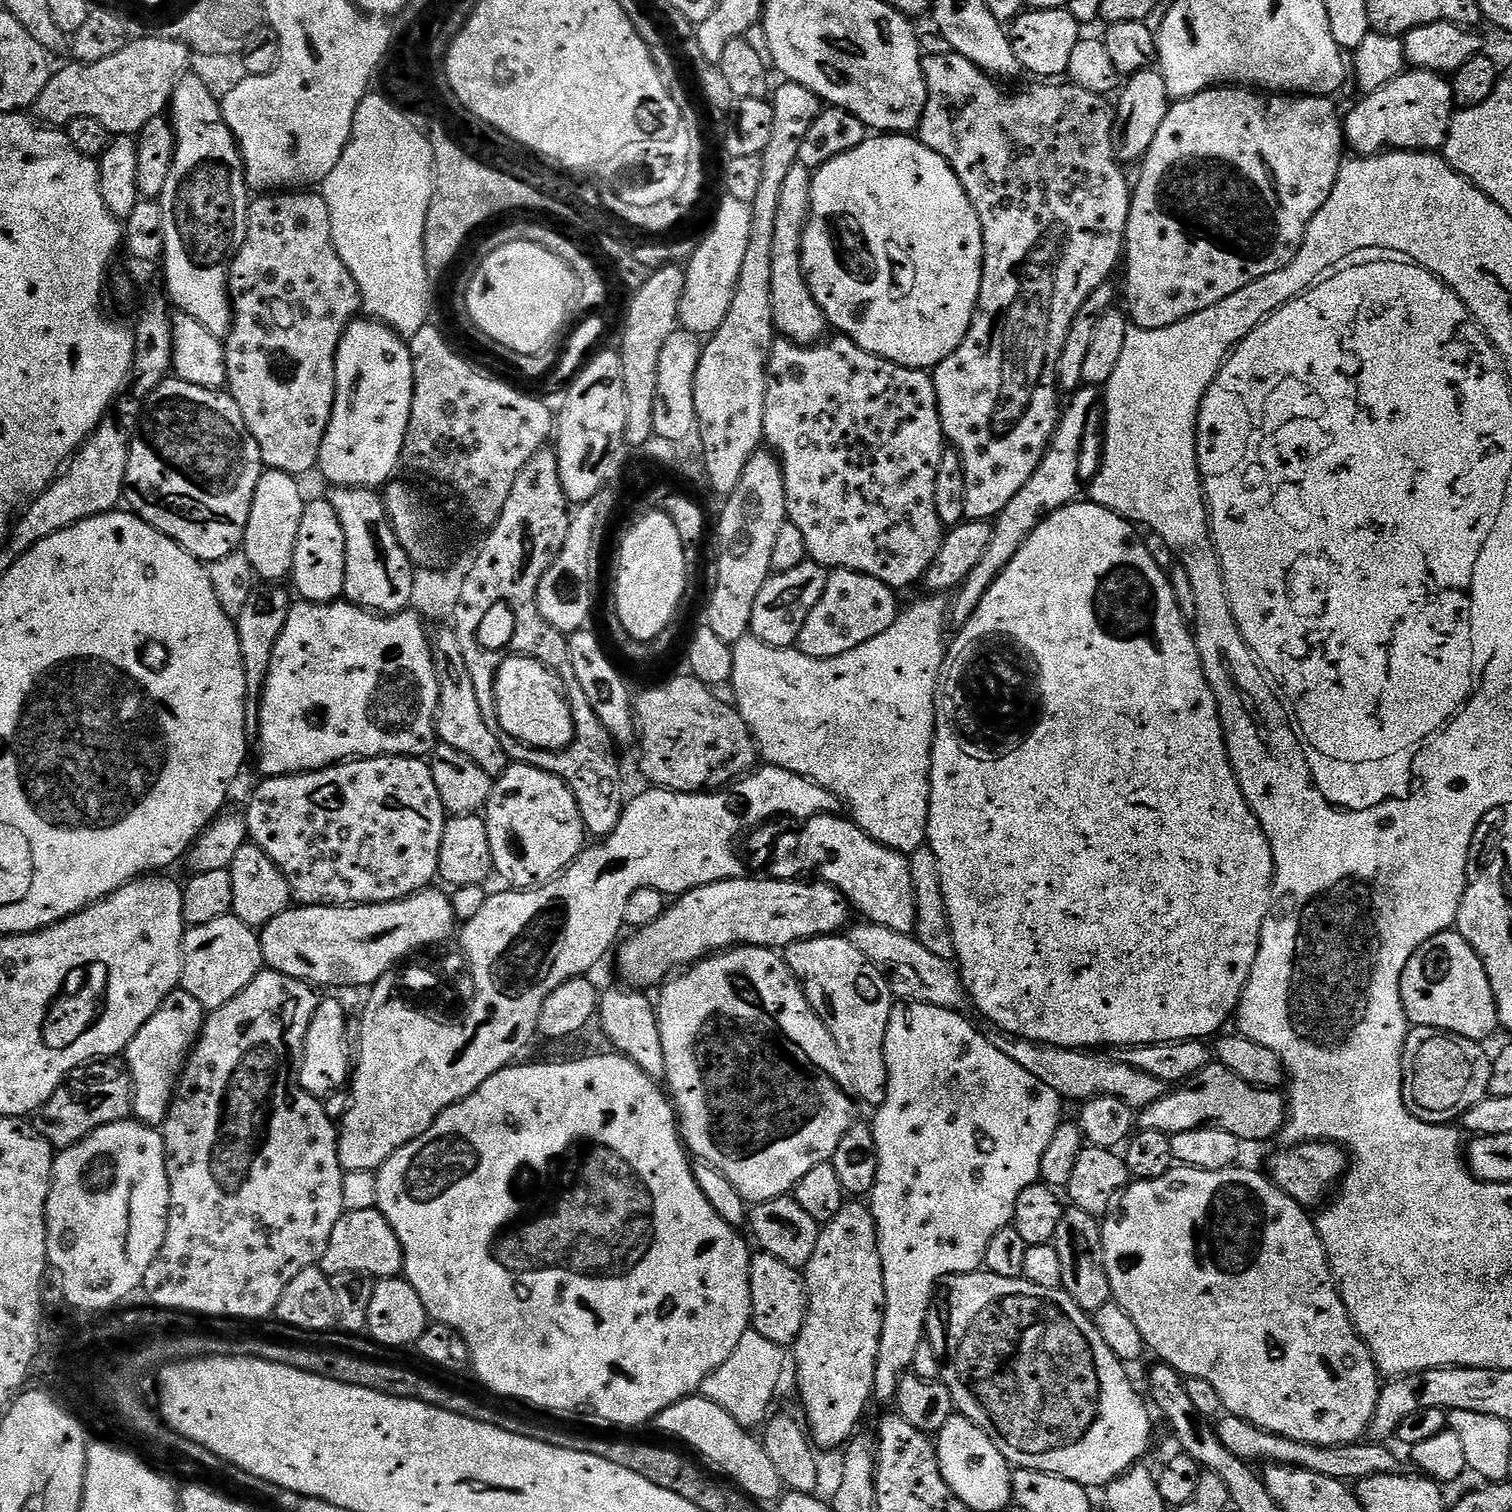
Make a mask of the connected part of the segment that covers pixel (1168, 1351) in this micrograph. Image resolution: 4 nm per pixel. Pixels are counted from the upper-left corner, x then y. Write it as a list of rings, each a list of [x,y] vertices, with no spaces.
[[[1173,1166],[1162,1178],[1129,1183],[1118,1200],[1120,1213],[1117,1216],[1109,1215],[1100,1230],[1106,1274],[1112,1287],[1112,1300],[1122,1310],[1126,1310],[1130,1318],[1134,1318],[1134,1326],[1142,1330],[1145,1345],[1151,1351],[1153,1348],[1163,1363],[1185,1378],[1193,1376],[1210,1382],[1210,1386],[1218,1390],[1218,1398],[1222,1398],[1222,1406],[1227,1415],[1242,1418],[1267,1432],[1282,1434],[1286,1438],[1294,1438],[1298,1442],[1314,1446],[1342,1446],[1363,1441],[1371,1429],[1374,1410],[1378,1406],[1382,1376],[1376,1367],[1372,1351],[1356,1333],[1356,1327],[1342,1302],[1320,1232],[1316,1229],[1313,1217],[1308,1217],[1311,1215],[1301,1204],[1294,1202],[1290,1194],[1272,1183],[1263,1171],[1251,1172],[1248,1168],[1240,1167],[1207,1172],[1201,1168]]]

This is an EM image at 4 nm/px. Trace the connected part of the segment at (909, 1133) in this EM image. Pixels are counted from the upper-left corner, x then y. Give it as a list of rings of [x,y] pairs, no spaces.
[[[900,1002],[893,1007],[890,1022],[886,1026],[886,1042],[884,1043],[886,1070],[888,1071],[886,1102],[882,1102],[880,1107],[875,1109],[873,1116],[876,1117],[871,1117],[870,1120],[874,1142],[878,1146],[878,1178],[870,1193],[870,1207],[876,1223],[878,1254],[882,1258],[884,1293],[886,1294],[884,1325],[878,1346],[878,1362],[874,1370],[874,1386],[872,1387],[877,1401],[879,1399],[888,1400],[888,1402],[895,1401],[896,1391],[902,1378],[909,1375],[914,1362],[914,1354],[917,1353],[919,1344],[926,1340],[928,1312],[932,1308],[941,1281],[947,1277],[956,1276],[960,1272],[977,1271],[986,1258],[986,1246],[990,1246],[990,1238],[994,1238],[998,1230],[1011,1225],[1018,1194],[1022,1194],[1022,1190],[1026,1190],[1040,1180],[1042,1154],[1046,1154],[1046,1146],[1050,1146],[1050,1138],[1054,1138],[1054,1130],[1058,1130],[1063,1117],[1060,1115],[1066,1108],[1065,1101],[1061,1100],[1057,1092],[1050,1090],[1050,1086],[1038,1082],[1034,1074],[1022,1070],[1022,1066],[1015,1064],[1011,1058],[1006,1058],[1006,1054],[1002,1054],[998,1046],[991,1044],[983,1031],[980,1033],[966,1017],[960,1015],[964,1014],[951,1008],[939,1008],[933,1004]]]

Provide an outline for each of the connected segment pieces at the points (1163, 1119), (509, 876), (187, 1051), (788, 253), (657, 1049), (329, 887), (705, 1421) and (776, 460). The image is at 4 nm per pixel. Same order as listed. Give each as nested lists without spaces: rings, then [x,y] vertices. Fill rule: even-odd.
[[[1209,1062],[1201,1072],[1165,1091],[1158,1102],[1138,1112],[1138,1124],[1143,1130],[1158,1130],[1173,1137],[1186,1130],[1217,1128],[1226,1130],[1226,1134],[1234,1134],[1234,1138],[1242,1142],[1279,1137],[1284,1131],[1285,1119],[1286,1096],[1283,1091],[1256,1088],[1218,1062]]]
[[[513,763],[501,776],[495,777],[486,805],[486,819],[495,875],[500,875],[508,883],[505,885],[516,890],[538,888],[550,883],[565,868],[569,868],[586,847],[584,819],[578,810],[574,794],[570,794],[567,786],[554,774],[543,772],[534,766]]]
[[[177,990],[164,999],[154,1018],[128,1043],[126,1067],[132,1075],[132,1110],[141,1124],[160,1126],[168,1117],[180,1073],[203,1033],[205,1019],[206,1010],[198,998],[190,998],[190,994]]]
[[[796,164],[790,170],[785,185],[782,186],[782,199],[778,202],[778,222],[774,224],[774,263],[770,277],[770,306],[774,310],[774,326],[785,340],[792,340],[801,346],[811,346],[825,339],[824,331],[830,325],[818,302],[808,288],[808,279],[802,270],[802,240],[812,211],[813,169]]]
[[[619,986],[606,991],[600,997],[598,1025],[608,1035],[615,1051],[628,1060],[633,1060],[653,1080],[664,1080],[664,1055],[660,1027],[656,1021],[656,1008],[647,1000],[645,993],[628,986]]]
[[[369,756],[345,760],[342,764],[334,764],[331,768],[323,768],[317,772],[298,772],[294,776],[269,776],[259,782],[261,784],[253,790],[252,797],[248,800],[248,812],[243,813],[243,818],[248,824],[248,839],[272,859],[274,866],[280,868],[297,905],[389,904],[395,900],[405,900],[416,892],[423,892],[433,883],[432,879],[437,879],[446,813],[442,806],[442,798],[438,798],[438,786],[434,786],[432,765],[427,759],[419,756]]]
[[[702,1394],[688,1396],[679,1400],[674,1406],[657,1414],[654,1427],[660,1432],[669,1432],[677,1436],[684,1444],[689,1444],[696,1452],[701,1452],[712,1464],[717,1464],[735,1487],[745,1496],[751,1496],[757,1502],[764,1500],[779,1501],[782,1485],[778,1478],[778,1470],[774,1470],[774,1462],[770,1462],[770,1454],[766,1454],[763,1443],[756,1440],[751,1431],[742,1427],[722,1406],[710,1402]]]
[[[761,450],[756,452],[750,458],[750,462],[746,464],[746,470],[742,472],[742,478],[738,480],[738,486],[723,501],[724,509],[720,512],[720,521],[716,524],[716,553],[712,556],[712,593],[708,596],[708,609],[705,610],[706,627],[714,630],[714,634],[718,634],[718,638],[722,638],[722,642],[733,645],[749,635],[750,618],[754,614],[754,602],[758,599],[758,593],[762,591],[762,586],[767,582],[768,577],[773,575],[770,566],[770,553],[774,551],[774,542],[778,539],[778,534],[782,531],[782,526],[789,523],[788,503],[786,502],[786,482],[784,481],[784,467],[780,465],[780,458],[771,450]]]

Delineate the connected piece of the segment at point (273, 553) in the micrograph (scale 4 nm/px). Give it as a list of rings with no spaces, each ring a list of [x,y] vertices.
[[[266,470],[260,475],[258,486],[254,490],[254,502],[250,506],[250,522],[246,522],[246,534],[242,551],[255,570],[257,577],[264,582],[284,582],[289,579],[294,562],[294,542],[298,542],[298,526],[302,523],[302,514],[306,495],[300,489],[301,481],[285,472]]]

